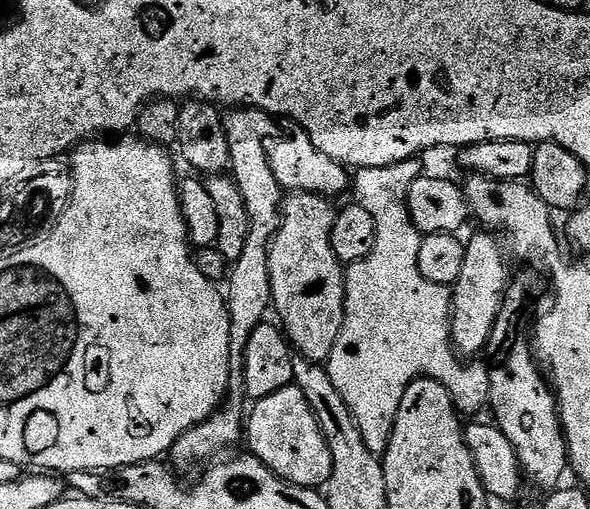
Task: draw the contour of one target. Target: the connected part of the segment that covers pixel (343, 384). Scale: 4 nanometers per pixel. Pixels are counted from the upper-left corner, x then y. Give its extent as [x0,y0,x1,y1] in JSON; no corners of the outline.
[325,157,491,457]

